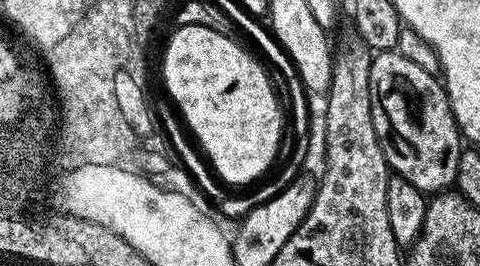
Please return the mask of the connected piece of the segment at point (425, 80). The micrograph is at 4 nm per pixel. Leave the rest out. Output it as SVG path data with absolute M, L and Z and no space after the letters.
M375 52L370 63L370 94L372 95L372 123L376 127L376 139L380 139L380 147L384 151L384 159L387 165L397 176L408 179L412 187L416 187L420 192L427 195L437 195L449 190L457 179L457 164L460 163L464 150L464 138L458 131L458 124L452 115L452 107L446 98L446 90L439 78L435 74L424 71L423 67L418 67L411 59L405 58L400 52Z

